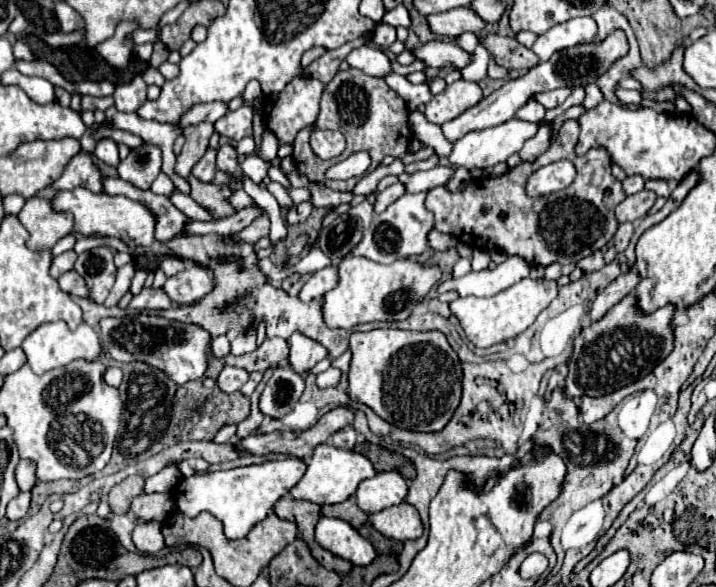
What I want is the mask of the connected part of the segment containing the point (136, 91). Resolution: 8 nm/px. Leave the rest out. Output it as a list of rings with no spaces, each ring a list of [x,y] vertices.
[[[135,77],[131,83],[127,83],[123,87],[117,85],[117,89],[113,93],[113,101],[119,111],[129,113],[129,111],[137,111],[147,101],[145,95],[147,95],[145,81],[141,77]]]

